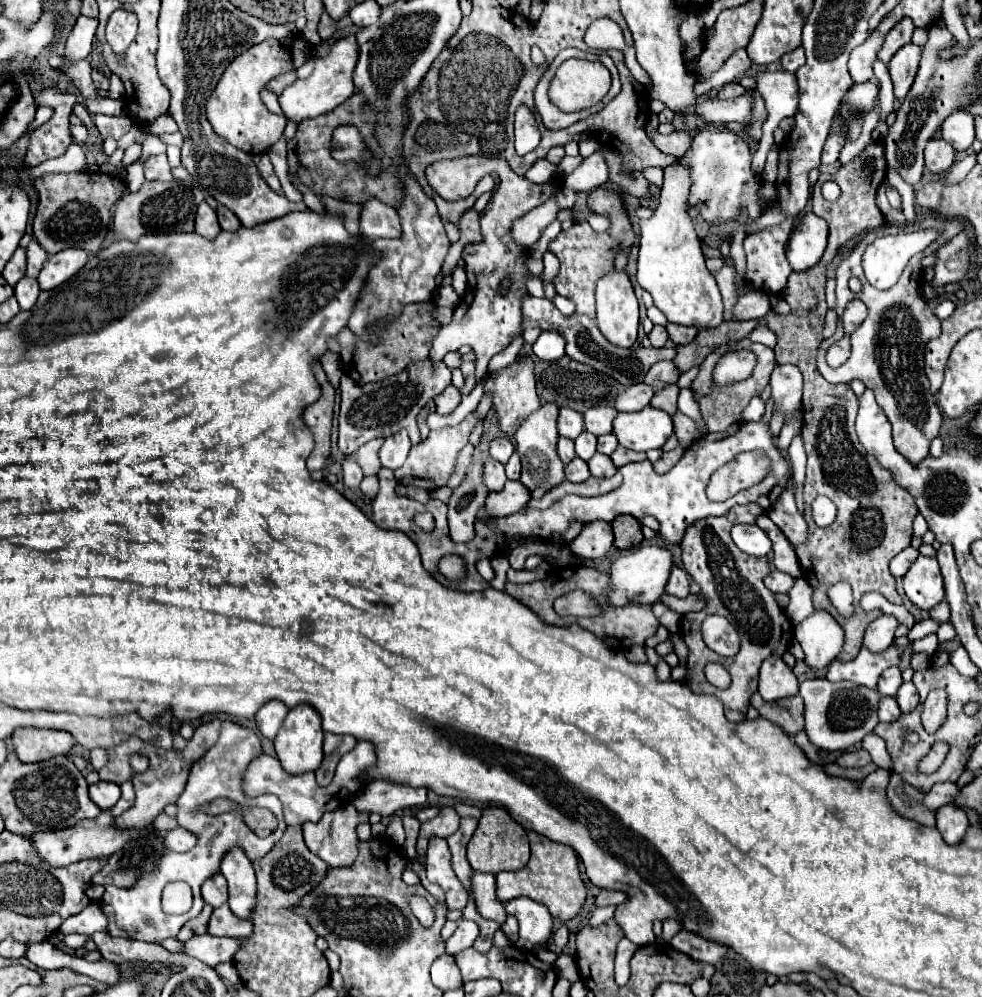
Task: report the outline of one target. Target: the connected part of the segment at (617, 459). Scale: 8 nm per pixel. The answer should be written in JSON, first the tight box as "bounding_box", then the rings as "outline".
{"bounding_box":[611,447,645,467],"outline":[[[617,447],[615,453],[611,455],[611,461],[615,467],[623,467],[627,463],[633,463],[633,461],[643,461],[645,459],[645,453],[635,453],[635,451],[629,451],[629,449],[621,449]]]}

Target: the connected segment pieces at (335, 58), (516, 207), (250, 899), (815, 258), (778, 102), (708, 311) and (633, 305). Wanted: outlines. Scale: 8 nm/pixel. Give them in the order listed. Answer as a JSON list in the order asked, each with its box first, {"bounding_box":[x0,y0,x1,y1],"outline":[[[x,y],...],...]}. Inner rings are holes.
[{"bounding_box":[279,35,357,123],"outline":[[[349,35],[345,39],[339,39],[321,61],[317,61],[315,71],[307,79],[297,79],[293,85],[289,85],[279,95],[279,105],[285,113],[285,117],[293,123],[301,123],[305,119],[323,115],[327,111],[333,111],[339,103],[349,99],[353,95],[353,69],[357,63],[357,41],[355,35]]]},{"bounding_box":[429,157,559,381],"outline":[[[465,157],[459,161],[459,167],[471,167],[471,169],[493,169],[499,175],[499,191],[491,197],[491,201],[485,205],[481,213],[481,235],[483,241],[467,245],[463,251],[465,261],[465,273],[469,277],[469,289],[465,291],[463,299],[455,307],[453,319],[449,325],[443,325],[439,335],[433,341],[429,359],[431,361],[443,361],[445,353],[457,351],[461,345],[469,345],[477,355],[477,381],[487,375],[487,363],[489,359],[503,351],[515,337],[523,333],[523,317],[521,317],[521,299],[527,297],[525,287],[525,275],[529,275],[529,269],[525,267],[525,261],[529,259],[529,251],[525,247],[519,247],[511,237],[511,223],[525,213],[529,213],[533,207],[545,203],[557,189],[559,189],[559,177],[551,179],[543,185],[531,183],[529,179],[523,179],[511,171],[505,159],[501,157]],[[503,279],[511,279],[511,291],[501,297],[497,293],[497,287]]]},{"bounding_box":[221,849,255,919],"outline":[[[241,849],[229,851],[229,855],[223,857],[221,873],[225,875],[229,883],[229,907],[235,917],[239,919],[251,919],[251,913],[255,909],[255,871],[245,853]]]},{"bounding_box":[787,213,827,271],"outline":[[[807,213],[793,229],[787,243],[787,261],[793,271],[811,269],[823,257],[827,247],[827,225],[815,213]]]},{"bounding_box":[753,71,799,175],"outline":[[[763,71],[757,75],[757,91],[767,107],[763,137],[759,141],[757,153],[753,155],[753,171],[761,175],[767,153],[773,147],[773,131],[777,129],[781,119],[793,117],[797,113],[797,105],[799,105],[797,77],[789,71],[775,71],[775,73]]]},{"bounding_box":[637,129,723,329],"outline":[[[683,129],[671,135],[657,135],[653,143],[659,151],[677,157],[675,163],[663,169],[663,187],[659,205],[649,219],[641,219],[641,247],[637,263],[637,283],[651,293],[655,307],[677,325],[693,325],[697,329],[717,327],[723,321],[723,301],[713,275],[705,267],[701,243],[687,213],[687,197],[691,187],[689,165],[681,163],[681,157],[691,149],[693,137]]]},{"bounding_box":[597,269,639,347],"outline":[[[613,269],[607,273],[607,277],[599,279],[597,283],[597,325],[605,339],[609,339],[617,347],[631,347],[637,339],[637,327],[639,327],[639,303],[633,293],[633,285],[625,271]]]}]

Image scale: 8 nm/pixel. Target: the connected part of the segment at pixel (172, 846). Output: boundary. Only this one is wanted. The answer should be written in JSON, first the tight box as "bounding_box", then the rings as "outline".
{"bounding_box":[163,827,195,853],"outline":[[[177,827],[177,829],[173,829],[173,831],[169,831],[165,835],[163,843],[165,843],[165,849],[169,849],[169,851],[185,853],[185,851],[189,851],[195,845],[195,837],[193,837],[193,833]]]}

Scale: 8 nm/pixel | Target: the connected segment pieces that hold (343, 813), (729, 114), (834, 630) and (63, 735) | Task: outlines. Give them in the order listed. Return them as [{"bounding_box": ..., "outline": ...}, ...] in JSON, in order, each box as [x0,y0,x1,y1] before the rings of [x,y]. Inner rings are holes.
[{"bounding_box":[303,805,370,869],"outline":[[[343,805],[335,811],[329,811],[321,817],[321,821],[317,823],[305,823],[303,825],[303,839],[305,845],[317,855],[321,857],[331,869],[335,867],[351,867],[357,859],[357,851],[359,851],[359,837],[355,833],[357,823],[368,822],[370,815],[368,813],[357,813],[351,805]]]},{"bounding_box":[689,91,757,125],"outline":[[[747,91],[745,95],[733,99],[733,101],[697,101],[693,109],[689,109],[689,115],[699,115],[707,123],[729,123],[729,121],[739,121],[743,125],[749,125],[753,121],[751,117],[751,105],[755,99],[757,91]]]},{"bounding_box":[795,611,843,669],"outline":[[[815,611],[795,627],[795,639],[801,643],[805,663],[811,669],[827,667],[843,645],[843,633],[837,621],[825,611]]]},{"bounding_box":[11,727,73,763],"outline":[[[19,727],[11,735],[15,753],[23,763],[39,763],[57,755],[67,755],[73,747],[73,737],[67,731]]]}]

